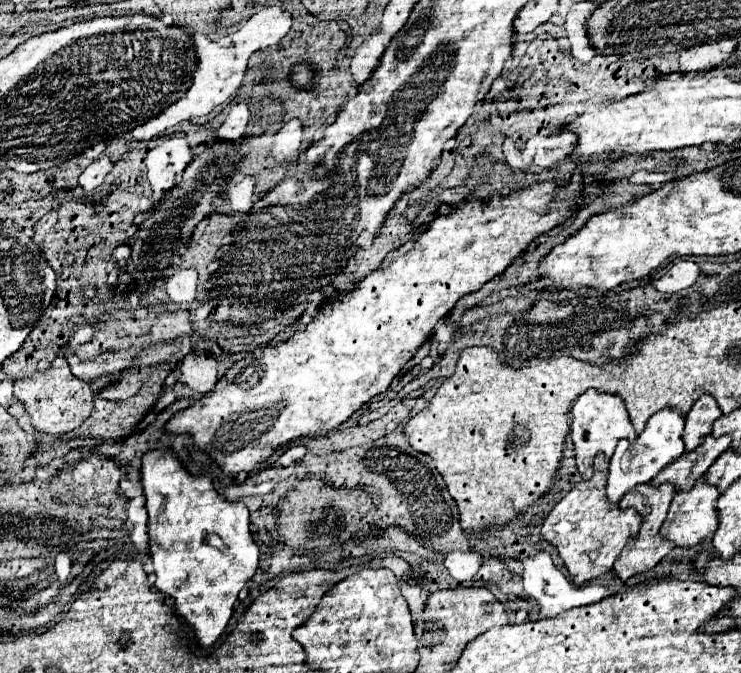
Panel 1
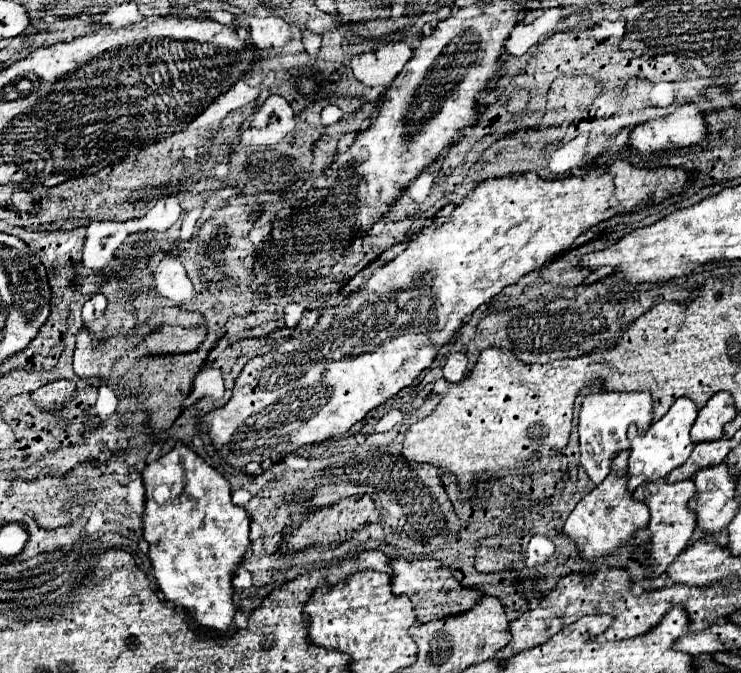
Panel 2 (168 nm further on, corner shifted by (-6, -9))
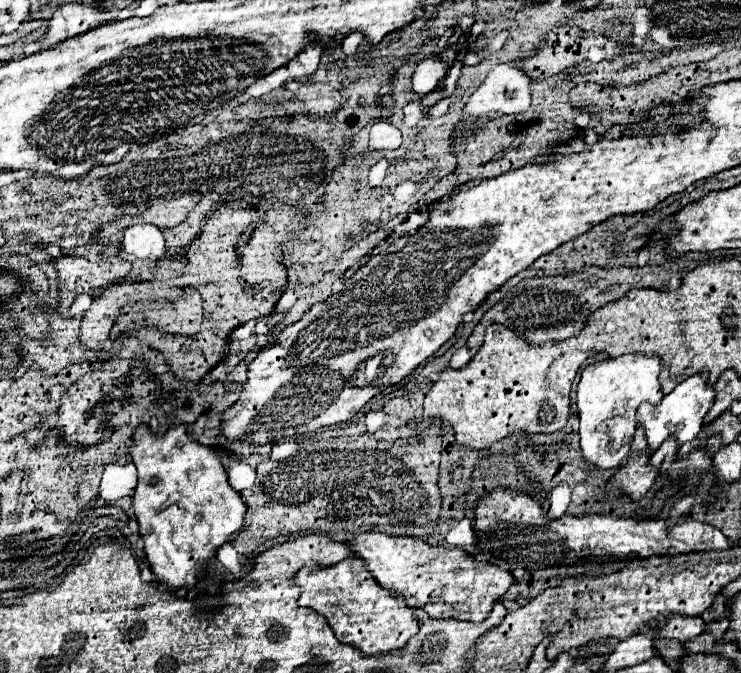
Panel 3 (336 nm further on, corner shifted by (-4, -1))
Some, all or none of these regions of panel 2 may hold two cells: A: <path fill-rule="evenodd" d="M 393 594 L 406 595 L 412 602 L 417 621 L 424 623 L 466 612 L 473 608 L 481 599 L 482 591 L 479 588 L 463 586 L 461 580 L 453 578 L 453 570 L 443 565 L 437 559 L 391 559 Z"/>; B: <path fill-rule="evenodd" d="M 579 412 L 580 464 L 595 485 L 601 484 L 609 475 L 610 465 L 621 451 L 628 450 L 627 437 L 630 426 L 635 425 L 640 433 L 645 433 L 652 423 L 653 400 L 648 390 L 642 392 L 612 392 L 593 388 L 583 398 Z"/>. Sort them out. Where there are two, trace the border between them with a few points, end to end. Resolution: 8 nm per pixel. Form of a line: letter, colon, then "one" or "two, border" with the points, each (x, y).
A: one
B: one

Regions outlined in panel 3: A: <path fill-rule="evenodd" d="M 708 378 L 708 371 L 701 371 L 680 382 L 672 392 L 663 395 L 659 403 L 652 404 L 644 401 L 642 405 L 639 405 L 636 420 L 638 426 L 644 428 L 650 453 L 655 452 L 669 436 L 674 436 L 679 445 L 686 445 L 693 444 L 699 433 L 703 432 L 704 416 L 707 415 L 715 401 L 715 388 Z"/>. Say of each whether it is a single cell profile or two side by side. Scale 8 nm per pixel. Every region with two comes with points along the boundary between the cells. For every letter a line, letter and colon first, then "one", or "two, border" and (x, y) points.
A: one

